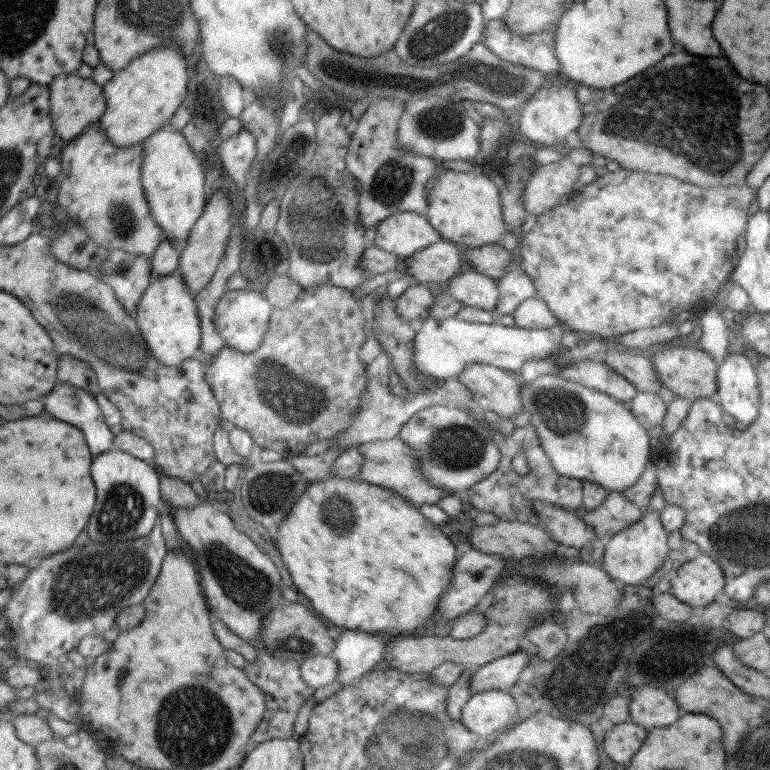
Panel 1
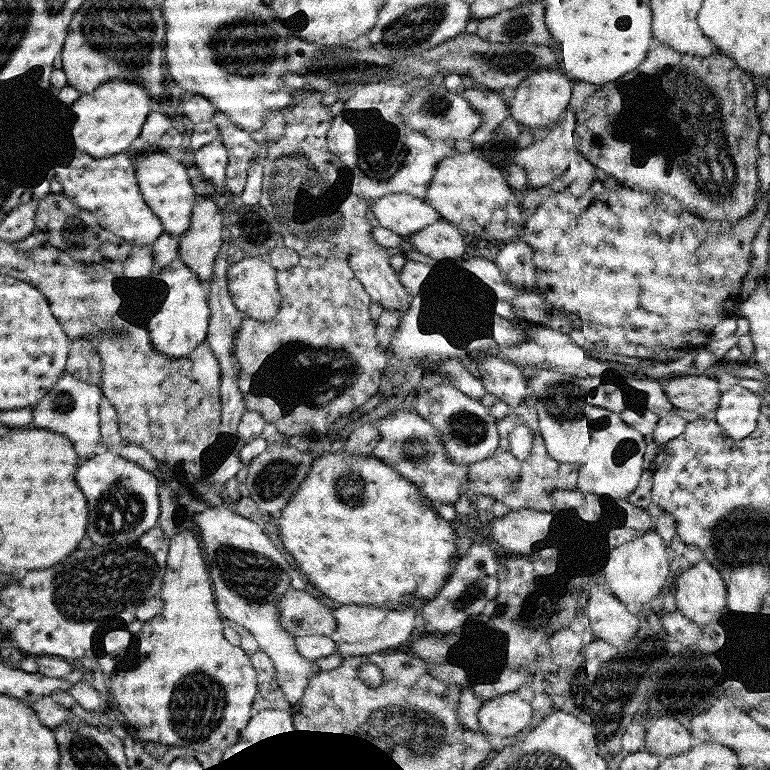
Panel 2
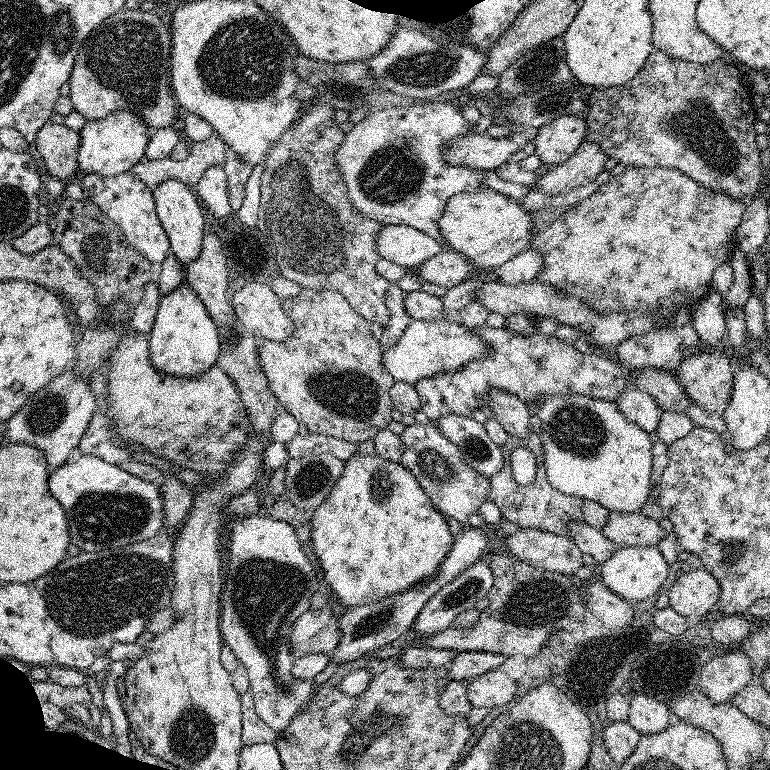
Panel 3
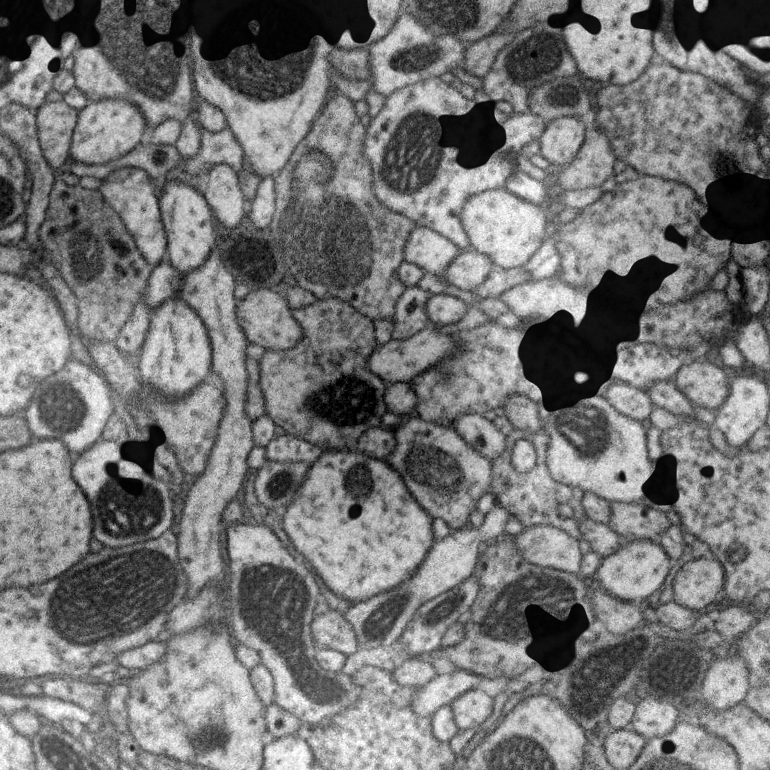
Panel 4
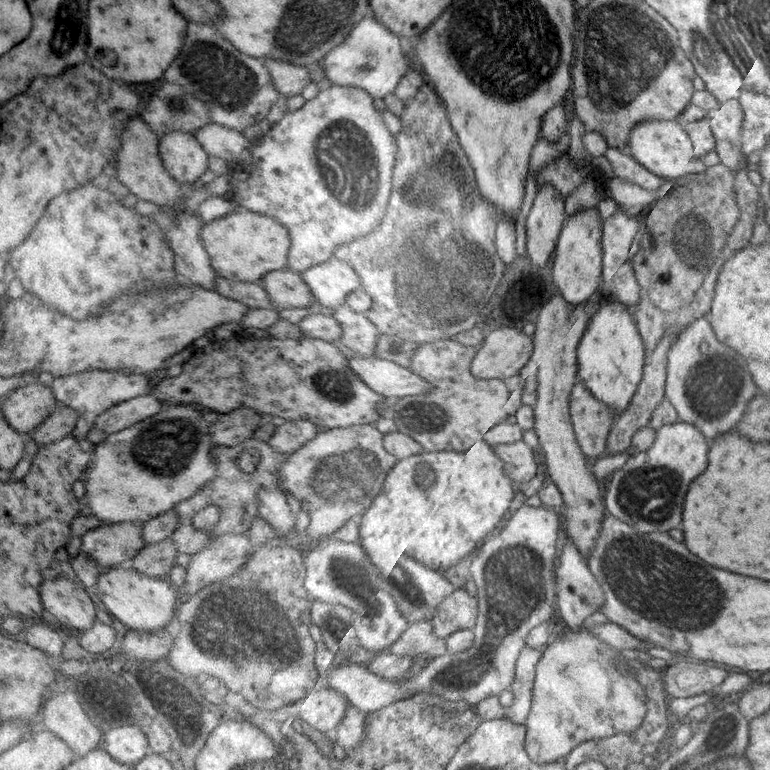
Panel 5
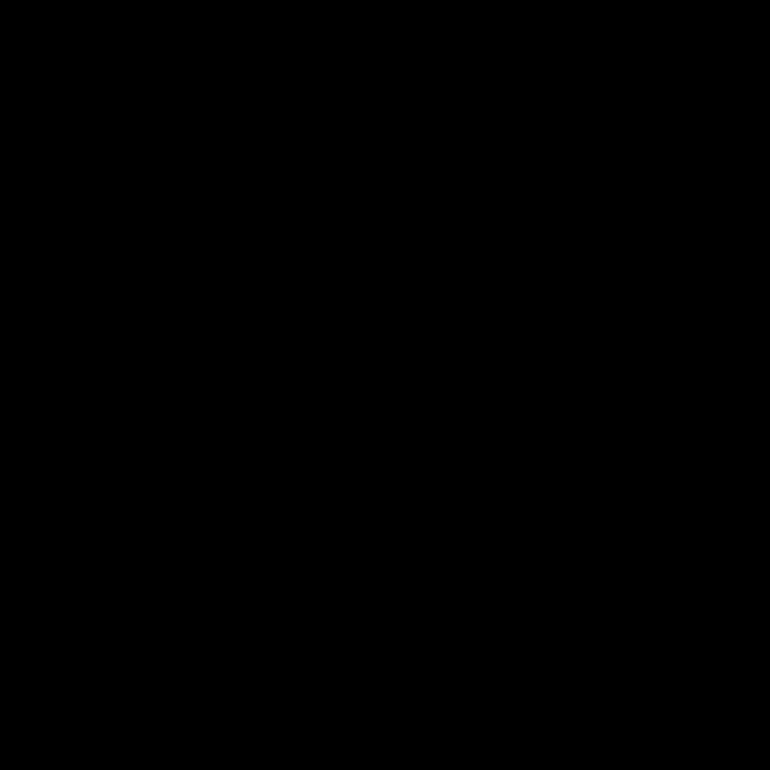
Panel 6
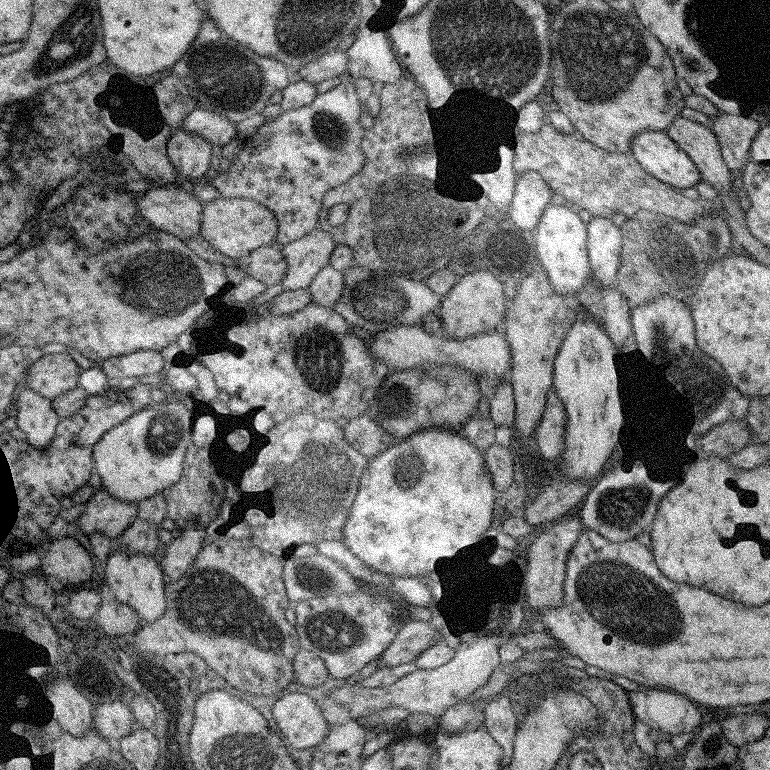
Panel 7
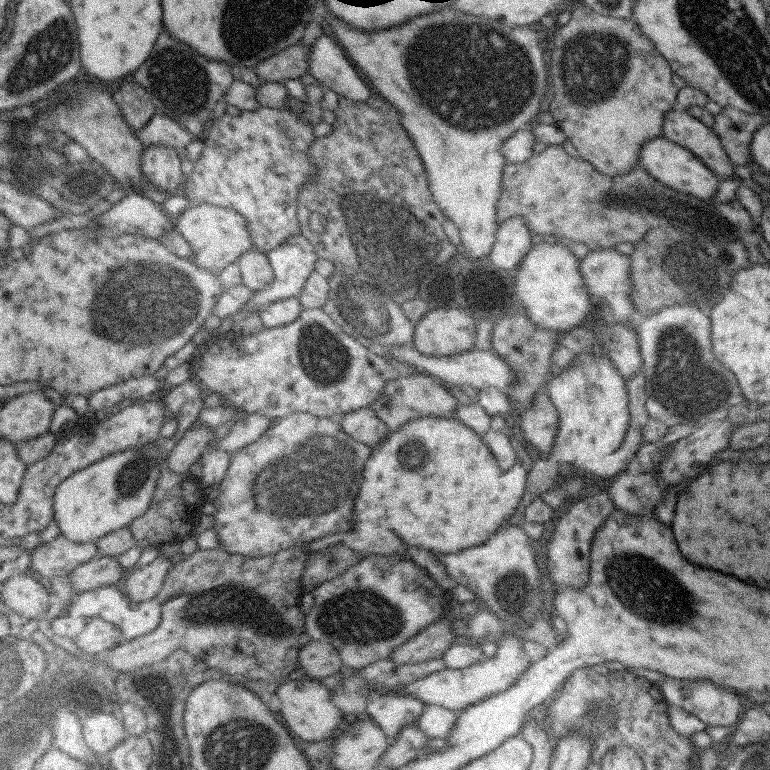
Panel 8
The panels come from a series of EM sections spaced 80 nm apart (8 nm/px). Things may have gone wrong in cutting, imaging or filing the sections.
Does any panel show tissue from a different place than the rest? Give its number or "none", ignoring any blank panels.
none

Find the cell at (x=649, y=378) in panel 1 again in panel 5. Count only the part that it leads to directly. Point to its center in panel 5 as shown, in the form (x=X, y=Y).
(x=59, y=427)

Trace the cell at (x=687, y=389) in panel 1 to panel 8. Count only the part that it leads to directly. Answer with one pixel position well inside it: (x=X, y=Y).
(x=28, y=417)

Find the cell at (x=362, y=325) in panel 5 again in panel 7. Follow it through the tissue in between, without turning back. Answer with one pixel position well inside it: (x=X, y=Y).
(x=327, y=286)

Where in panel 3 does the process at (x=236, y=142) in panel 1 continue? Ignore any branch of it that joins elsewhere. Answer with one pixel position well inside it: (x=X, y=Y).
(x=212, y=187)

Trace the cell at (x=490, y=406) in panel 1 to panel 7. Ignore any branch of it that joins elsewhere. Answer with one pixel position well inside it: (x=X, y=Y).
(x=208, y=424)

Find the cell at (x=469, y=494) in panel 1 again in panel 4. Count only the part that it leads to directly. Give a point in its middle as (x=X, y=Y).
(x=532, y=498)

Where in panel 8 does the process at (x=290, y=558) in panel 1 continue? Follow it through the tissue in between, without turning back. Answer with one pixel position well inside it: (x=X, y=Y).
(x=435, y=481)

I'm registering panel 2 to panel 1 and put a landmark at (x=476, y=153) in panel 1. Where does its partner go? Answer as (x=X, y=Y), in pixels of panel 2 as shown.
(x=466, y=135)

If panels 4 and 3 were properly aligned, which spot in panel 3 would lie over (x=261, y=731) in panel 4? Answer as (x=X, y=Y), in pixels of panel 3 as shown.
(x=237, y=739)

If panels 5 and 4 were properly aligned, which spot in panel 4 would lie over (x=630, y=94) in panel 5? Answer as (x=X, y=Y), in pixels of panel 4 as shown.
(x=137, y=84)

